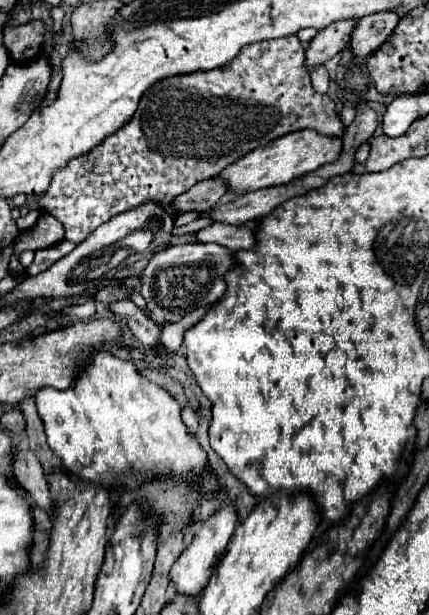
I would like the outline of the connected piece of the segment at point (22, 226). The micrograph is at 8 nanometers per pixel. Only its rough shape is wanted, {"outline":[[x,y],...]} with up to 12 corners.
{"outline":[[40,209],[30,210],[25,217],[18,218],[16,224],[23,232],[36,224]]}

